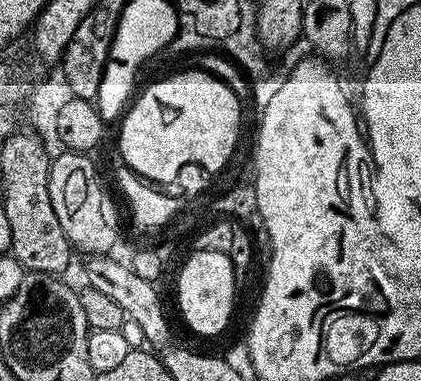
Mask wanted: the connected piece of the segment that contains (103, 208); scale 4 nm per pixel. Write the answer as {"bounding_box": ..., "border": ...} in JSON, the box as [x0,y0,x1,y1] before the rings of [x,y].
{"bounding_box":[49,152,117,256],"border":[[[64,152],[52,159],[49,168],[51,208],[63,224],[70,247],[86,250],[89,256],[105,256],[117,242],[117,210],[97,175],[97,166],[85,152]]]}

